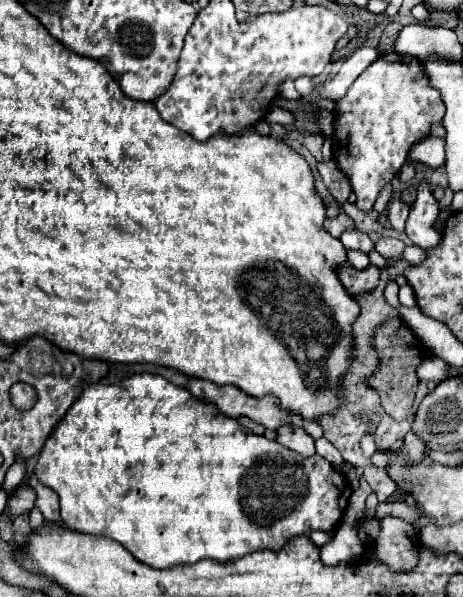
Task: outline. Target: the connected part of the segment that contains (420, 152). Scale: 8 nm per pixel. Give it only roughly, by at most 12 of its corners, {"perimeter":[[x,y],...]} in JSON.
{"perimeter":[[424,137],[408,159],[438,169],[444,165],[444,139]]}

